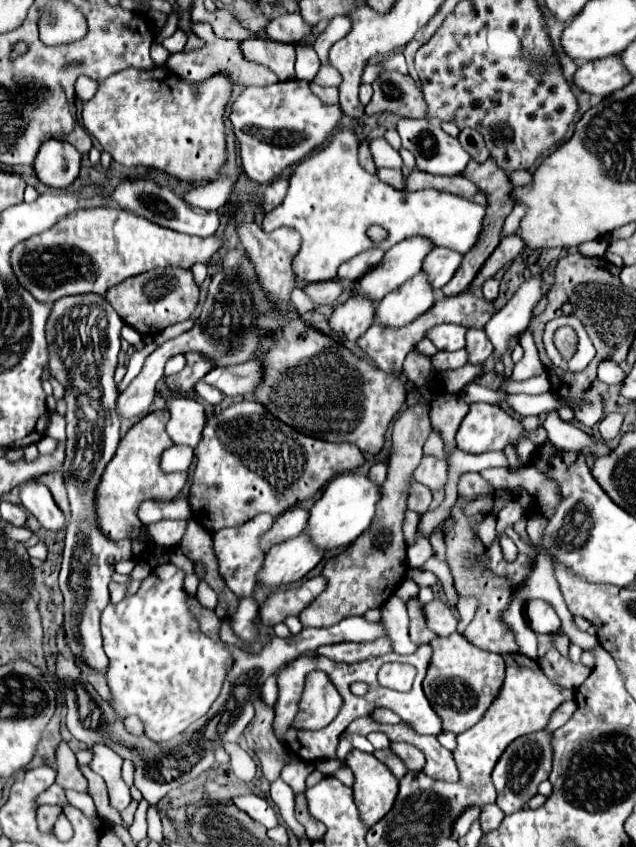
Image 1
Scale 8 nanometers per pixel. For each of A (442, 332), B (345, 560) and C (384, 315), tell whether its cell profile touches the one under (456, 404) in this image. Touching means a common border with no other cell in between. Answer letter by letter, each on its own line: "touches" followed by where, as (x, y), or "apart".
A: apart
B: touches (429, 417)
C: apart

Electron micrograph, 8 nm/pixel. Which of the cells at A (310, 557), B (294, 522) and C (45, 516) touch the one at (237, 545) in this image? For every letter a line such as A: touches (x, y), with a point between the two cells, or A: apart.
A: touches (262, 568)
B: touches (264, 534)
C: apart

